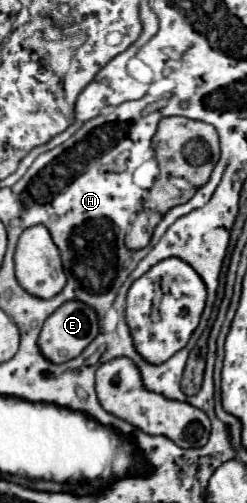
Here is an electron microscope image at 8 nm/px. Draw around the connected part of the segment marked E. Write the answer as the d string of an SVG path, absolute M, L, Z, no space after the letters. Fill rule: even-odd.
M66 301L44 321L38 345L44 353L44 357L50 359L52 363L66 363L70 359L78 357L96 339L98 333L100 333L100 325L98 325L96 311L88 305L84 305L82 301Z

